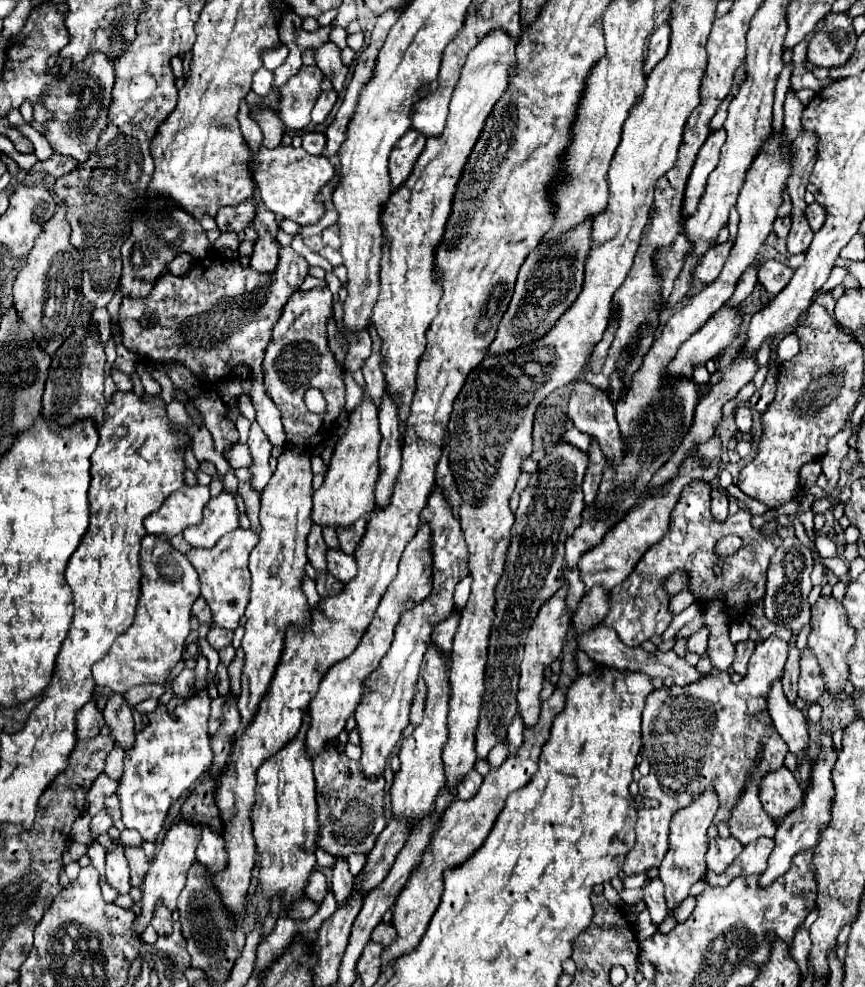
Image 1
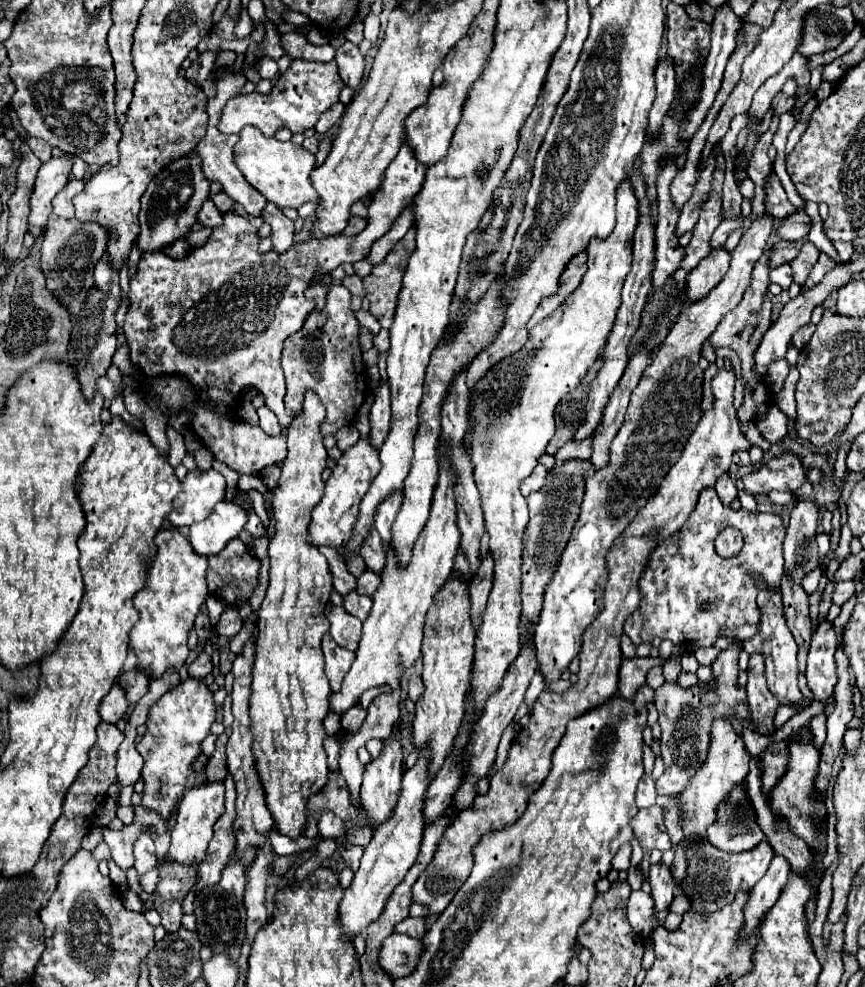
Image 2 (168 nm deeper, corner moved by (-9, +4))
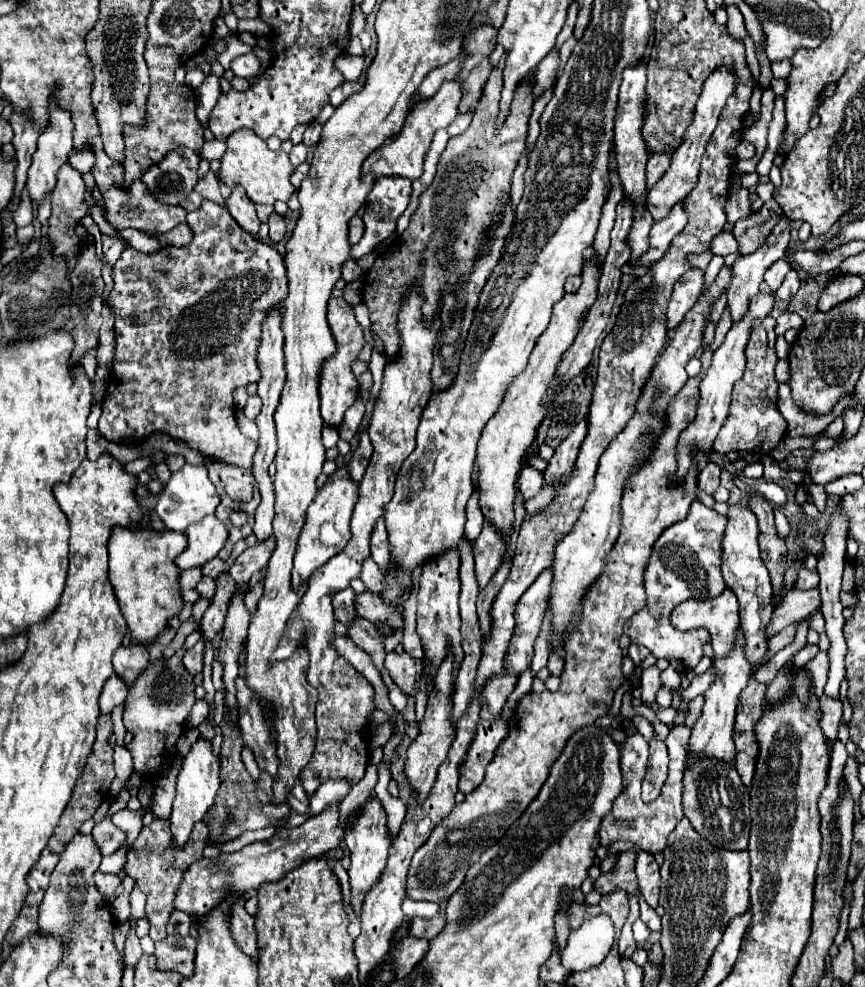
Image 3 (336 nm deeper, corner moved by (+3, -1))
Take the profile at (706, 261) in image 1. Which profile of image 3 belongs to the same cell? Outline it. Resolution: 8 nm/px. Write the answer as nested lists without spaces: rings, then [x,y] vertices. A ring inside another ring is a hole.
[[[689,269],[677,283],[667,307],[667,329],[679,327],[679,321],[683,321],[685,313],[697,303],[699,295],[703,291],[703,271]]]

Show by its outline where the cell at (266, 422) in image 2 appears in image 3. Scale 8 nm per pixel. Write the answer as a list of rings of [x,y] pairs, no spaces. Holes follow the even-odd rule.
[[[251,395],[243,413],[249,417],[249,419],[255,419],[259,415],[259,409],[261,409],[261,397],[259,395]]]

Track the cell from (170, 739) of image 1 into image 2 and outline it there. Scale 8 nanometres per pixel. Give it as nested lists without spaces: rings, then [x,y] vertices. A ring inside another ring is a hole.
[[[187,678],[177,688],[173,688],[169,694],[161,696],[151,706],[151,710],[149,710],[147,732],[141,738],[141,742],[137,744],[137,752],[145,758],[145,766],[143,766],[143,772],[141,772],[141,778],[143,778],[143,784],[145,784],[145,788],[141,792],[141,806],[145,806],[147,810],[157,812],[165,822],[169,820],[175,804],[181,800],[181,796],[187,790],[187,786],[193,780],[193,776],[203,776],[205,774],[205,768],[197,774],[193,770],[193,762],[203,754],[201,742],[211,732],[213,722],[215,722],[215,700],[213,700],[213,692],[205,686],[203,680],[193,680],[193,678]]]

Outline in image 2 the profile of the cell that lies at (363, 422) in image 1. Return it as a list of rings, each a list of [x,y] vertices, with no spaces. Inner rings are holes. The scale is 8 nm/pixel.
[[[359,438],[357,444],[347,448],[343,456],[337,460],[337,466],[333,468],[329,480],[325,482],[325,496],[323,500],[313,508],[311,514],[311,542],[315,546],[333,546],[341,548],[351,540],[351,532],[355,530],[357,518],[359,518],[359,504],[369,490],[371,480],[377,476],[381,464],[379,464],[379,450],[371,446],[369,438]]]

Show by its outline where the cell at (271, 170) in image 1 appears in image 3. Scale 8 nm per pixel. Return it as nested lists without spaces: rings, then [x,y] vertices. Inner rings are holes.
[[[237,129],[235,133],[231,133],[231,137],[227,137],[227,151],[221,159],[219,179],[229,189],[241,185],[253,203],[273,205],[275,201],[289,201],[289,197],[293,195],[295,189],[289,183],[293,171],[295,167],[291,165],[285,151],[271,151],[263,139],[251,133],[251,129]]]

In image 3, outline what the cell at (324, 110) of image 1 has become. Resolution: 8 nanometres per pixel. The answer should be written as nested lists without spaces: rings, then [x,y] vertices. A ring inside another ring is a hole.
[[[315,121],[315,123],[311,123],[311,127],[305,131],[303,143],[305,143],[307,147],[313,147],[313,145],[319,143],[319,137],[321,137],[321,125]]]

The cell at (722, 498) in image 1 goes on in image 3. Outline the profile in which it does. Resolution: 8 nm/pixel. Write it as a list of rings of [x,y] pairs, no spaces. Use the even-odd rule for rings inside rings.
[[[707,461],[707,465],[701,469],[701,473],[697,477],[699,489],[703,489],[705,493],[711,495],[719,487],[719,473],[721,473],[721,467],[713,461]]]

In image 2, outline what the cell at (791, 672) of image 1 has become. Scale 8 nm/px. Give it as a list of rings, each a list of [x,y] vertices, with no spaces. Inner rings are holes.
[[[787,576],[781,580],[781,596],[785,604],[787,626],[799,644],[799,672],[805,674],[805,658],[807,658],[807,644],[811,642],[811,620],[809,620],[809,596],[797,584],[791,584]]]

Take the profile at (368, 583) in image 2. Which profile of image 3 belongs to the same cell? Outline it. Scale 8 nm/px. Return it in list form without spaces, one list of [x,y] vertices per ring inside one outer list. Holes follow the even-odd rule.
[[[365,591],[361,595],[355,597],[355,607],[359,617],[371,621],[373,625],[379,625],[379,621],[391,621],[391,625],[399,625],[399,631],[403,631],[405,621],[403,621],[403,613],[395,613],[395,609],[391,609],[391,605],[383,603],[375,593]]]

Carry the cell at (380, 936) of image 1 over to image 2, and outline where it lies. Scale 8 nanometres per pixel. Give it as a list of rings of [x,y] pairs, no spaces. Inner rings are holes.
[[[405,918],[395,926],[395,932],[421,940],[425,934],[425,920],[423,918]]]

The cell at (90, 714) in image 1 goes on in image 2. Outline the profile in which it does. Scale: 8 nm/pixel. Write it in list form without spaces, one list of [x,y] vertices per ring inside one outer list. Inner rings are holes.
[[[113,686],[109,690],[109,694],[101,700],[101,706],[99,706],[99,714],[101,714],[101,720],[103,722],[111,722],[115,724],[117,720],[121,720],[127,712],[127,698],[125,698],[125,692],[121,690],[121,686]]]

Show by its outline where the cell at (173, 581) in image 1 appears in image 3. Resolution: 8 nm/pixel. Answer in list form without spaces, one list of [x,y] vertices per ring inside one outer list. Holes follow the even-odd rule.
[[[117,527],[109,537],[109,583],[131,629],[133,641],[147,645],[181,611],[179,567],[173,559],[187,547],[187,535],[179,531],[155,531],[151,527]]]

